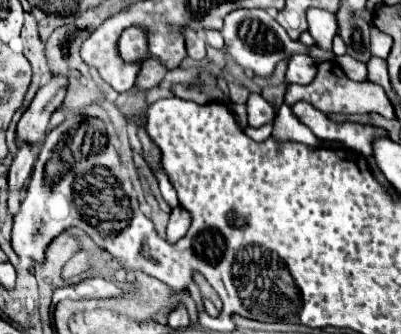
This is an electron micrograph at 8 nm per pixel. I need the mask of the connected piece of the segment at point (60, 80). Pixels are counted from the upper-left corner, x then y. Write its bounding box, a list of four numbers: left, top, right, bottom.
[16,74,68,144]

